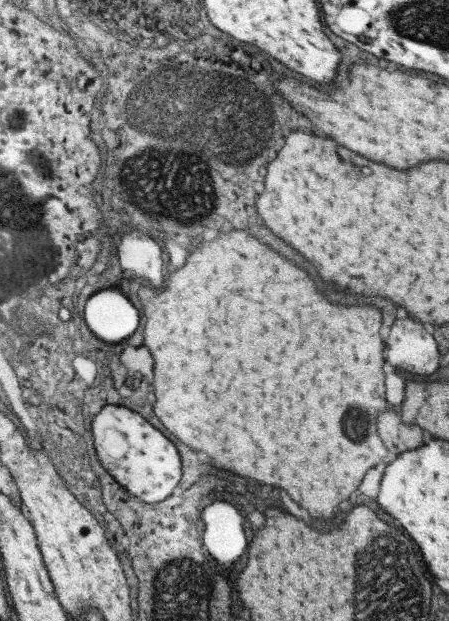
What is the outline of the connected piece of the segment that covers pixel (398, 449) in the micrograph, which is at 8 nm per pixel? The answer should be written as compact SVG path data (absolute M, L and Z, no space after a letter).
M386 411L378 417L378 433L389 453L397 456L425 444L424 430L418 424L406 425L399 411Z

